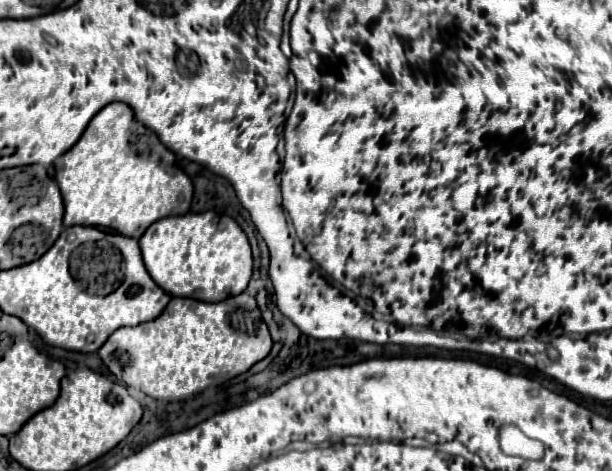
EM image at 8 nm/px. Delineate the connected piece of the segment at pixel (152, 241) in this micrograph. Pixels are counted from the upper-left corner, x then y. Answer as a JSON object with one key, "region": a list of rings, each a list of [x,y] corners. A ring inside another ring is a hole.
{"region":[[[186,213],[180,217],[168,217],[152,223],[146,233],[138,239],[144,265],[150,277],[172,297],[190,297],[198,301],[224,301],[226,297],[240,295],[252,277],[252,251],[248,237],[238,227],[238,223],[222,213]]]}

